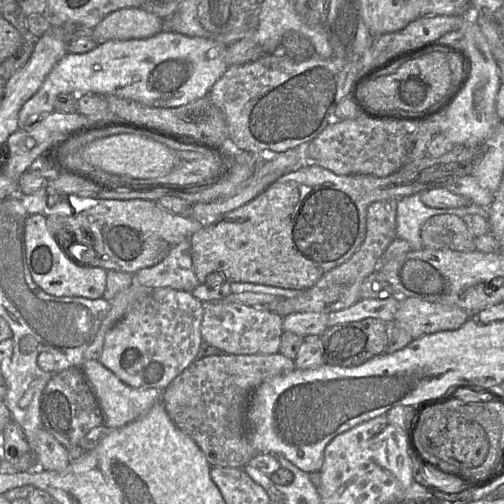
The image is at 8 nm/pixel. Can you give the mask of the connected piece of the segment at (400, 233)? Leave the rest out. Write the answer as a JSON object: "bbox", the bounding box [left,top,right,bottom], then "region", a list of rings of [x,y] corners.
{"bbox":[397,194,489,251],"region":[[[420,194],[403,197],[397,200],[397,238],[406,240],[412,247],[412,251],[424,248],[421,239],[422,225],[435,215],[451,214],[463,218],[469,214],[477,214],[483,218],[489,218],[489,208],[469,204],[458,208],[431,208],[426,206]]]}

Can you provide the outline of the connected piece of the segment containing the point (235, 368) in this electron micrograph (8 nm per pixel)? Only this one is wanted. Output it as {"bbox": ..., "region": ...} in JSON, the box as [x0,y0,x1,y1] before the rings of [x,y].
{"bbox":[162,352,295,468],"region":[[[277,352],[270,355],[221,354],[196,359],[164,390],[162,402],[173,423],[189,435],[212,466],[243,468],[257,452],[251,446],[246,428],[246,411],[255,389],[266,379],[295,370],[295,361]]]}

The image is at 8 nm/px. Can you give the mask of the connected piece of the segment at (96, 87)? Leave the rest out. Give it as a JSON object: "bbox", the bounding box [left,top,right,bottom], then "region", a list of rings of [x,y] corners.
{"bbox":[18,30,229,131],"region":[[[162,30],[146,39],[108,40],[89,52],[66,53],[49,72],[38,91],[28,99],[18,114],[18,128],[29,131],[54,110],[56,97],[61,93],[114,95],[148,106],[176,108],[207,96],[212,86],[229,68],[225,62],[227,46],[203,37]]]}

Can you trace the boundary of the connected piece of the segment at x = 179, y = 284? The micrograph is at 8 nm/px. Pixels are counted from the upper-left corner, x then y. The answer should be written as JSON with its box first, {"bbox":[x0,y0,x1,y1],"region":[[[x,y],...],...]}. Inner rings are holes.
{"bbox":[134,241,199,292],"region":[[[190,241],[174,246],[160,263],[137,271],[134,281],[149,288],[192,292],[199,281],[193,269]]]}

